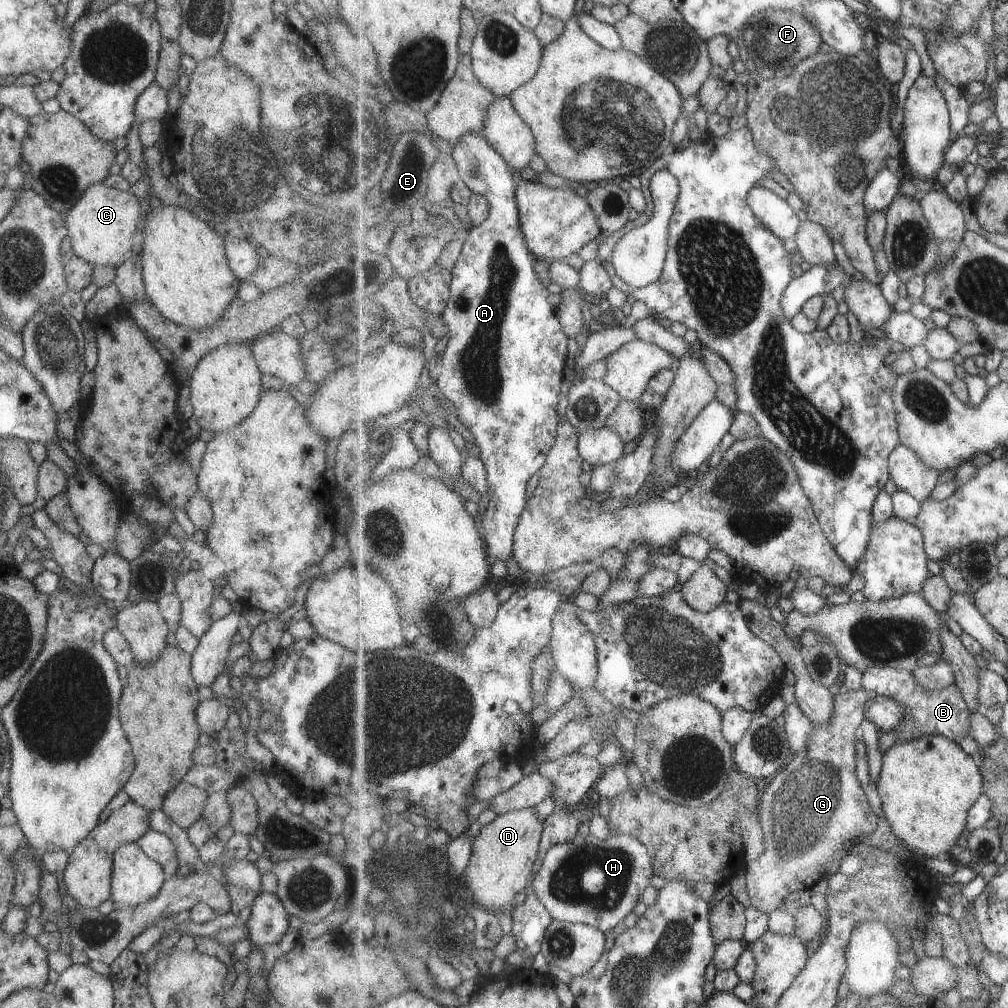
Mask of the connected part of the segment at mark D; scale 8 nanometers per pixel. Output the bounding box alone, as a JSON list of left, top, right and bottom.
[465,807,544,913]

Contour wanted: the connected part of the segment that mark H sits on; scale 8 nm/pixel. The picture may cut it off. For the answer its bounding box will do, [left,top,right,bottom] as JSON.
[533,834,656,931]

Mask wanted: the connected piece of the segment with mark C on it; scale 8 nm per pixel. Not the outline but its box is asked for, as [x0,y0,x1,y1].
[64,181,143,266]

